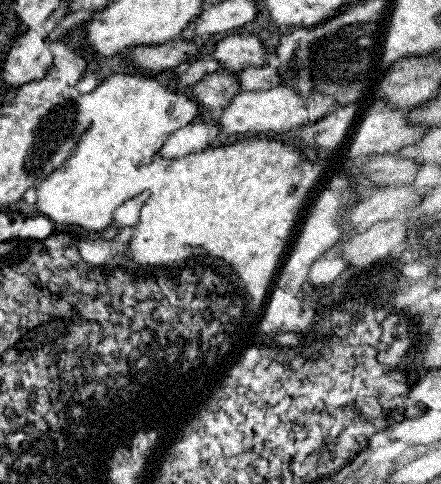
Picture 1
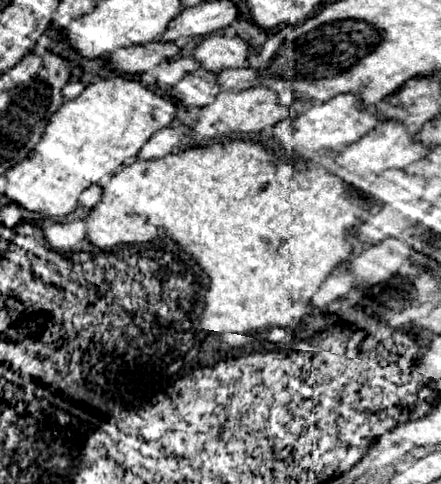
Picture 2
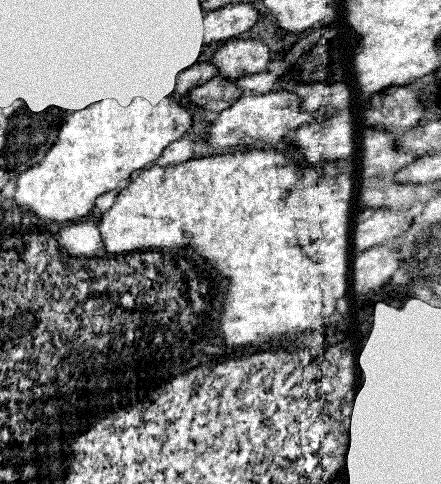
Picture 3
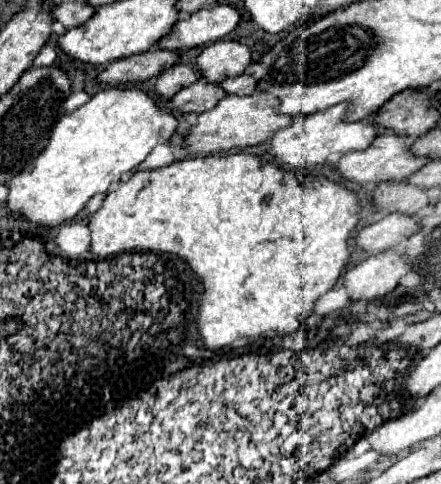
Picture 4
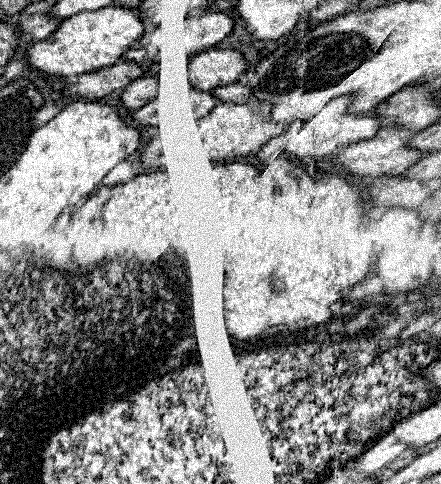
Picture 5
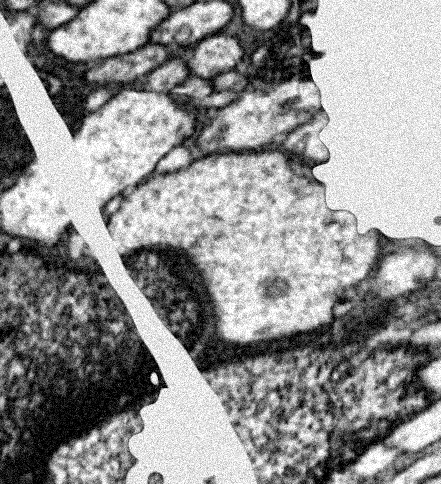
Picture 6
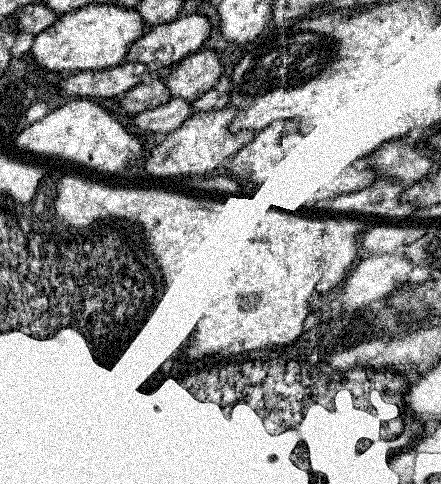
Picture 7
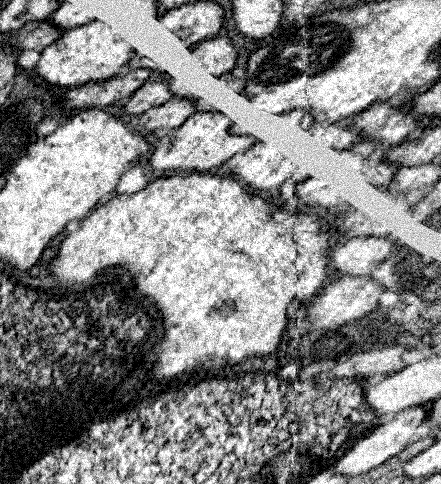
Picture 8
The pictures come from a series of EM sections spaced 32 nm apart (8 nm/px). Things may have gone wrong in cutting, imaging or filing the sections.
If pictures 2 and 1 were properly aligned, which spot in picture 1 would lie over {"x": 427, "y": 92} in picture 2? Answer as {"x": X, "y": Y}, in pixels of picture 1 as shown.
{"x": 410, "y": 77}

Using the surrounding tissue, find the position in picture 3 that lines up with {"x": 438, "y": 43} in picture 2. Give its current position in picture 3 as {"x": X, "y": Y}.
{"x": 425, "y": 47}

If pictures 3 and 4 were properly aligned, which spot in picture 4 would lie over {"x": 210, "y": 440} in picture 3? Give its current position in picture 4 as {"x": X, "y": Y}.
{"x": 197, "y": 440}

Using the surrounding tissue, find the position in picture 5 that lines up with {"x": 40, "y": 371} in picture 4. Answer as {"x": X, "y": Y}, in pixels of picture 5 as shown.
{"x": 18, "y": 383}

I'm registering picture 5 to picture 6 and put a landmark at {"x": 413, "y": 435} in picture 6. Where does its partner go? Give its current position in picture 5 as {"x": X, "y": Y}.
{"x": 412, "y": 433}

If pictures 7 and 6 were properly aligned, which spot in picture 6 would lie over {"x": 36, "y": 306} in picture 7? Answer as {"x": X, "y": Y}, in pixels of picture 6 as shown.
{"x": 49, "y": 325}

